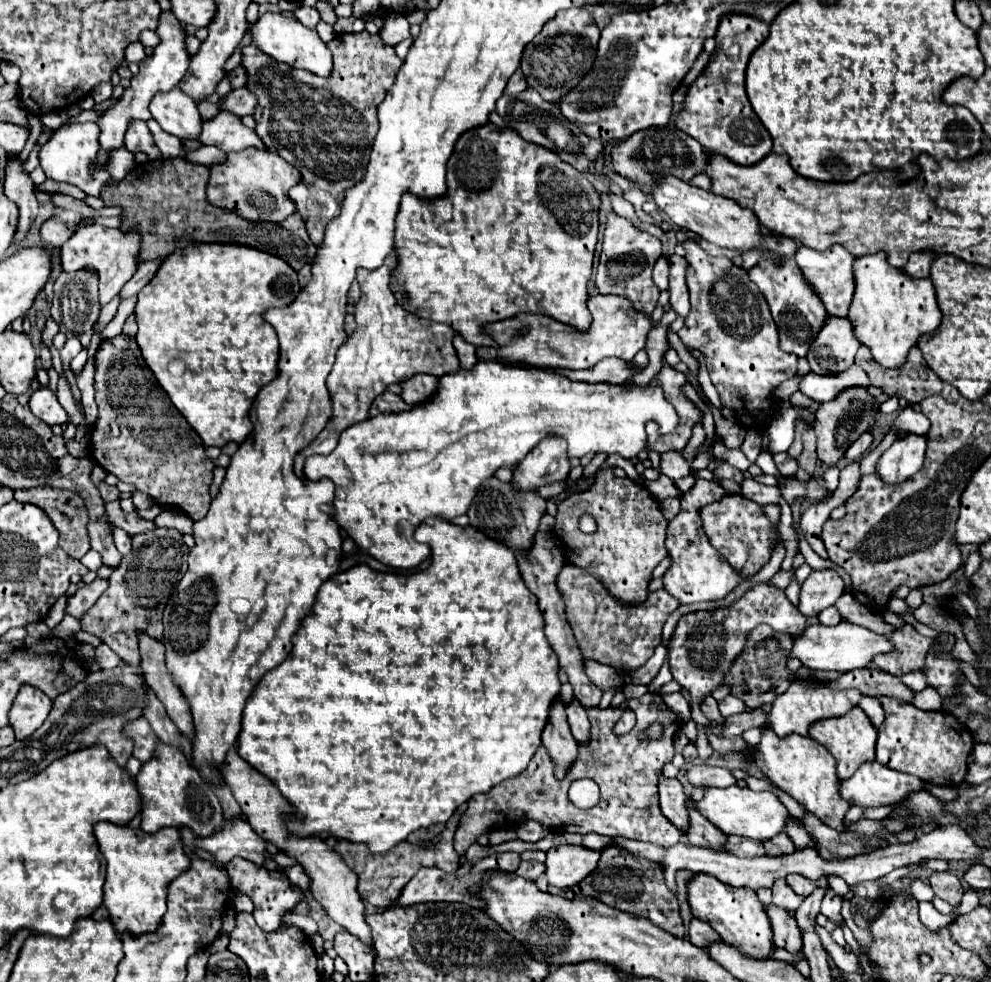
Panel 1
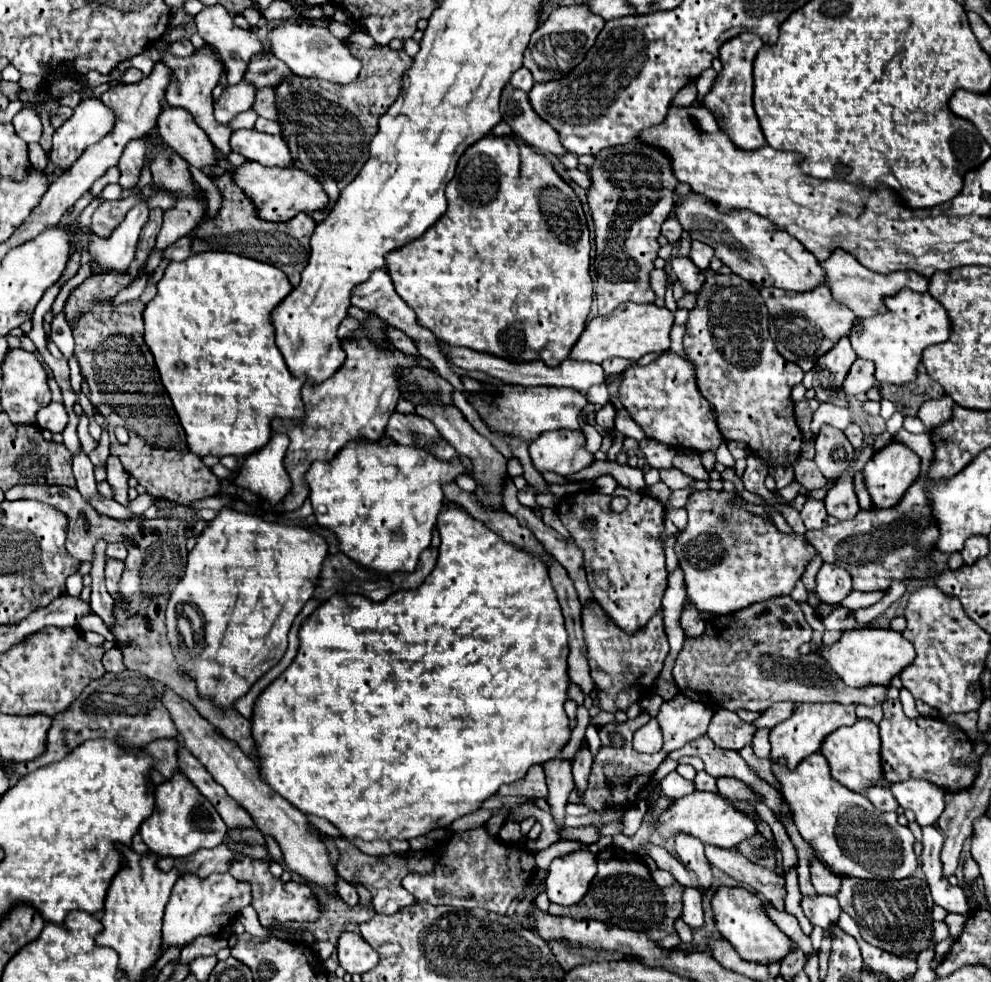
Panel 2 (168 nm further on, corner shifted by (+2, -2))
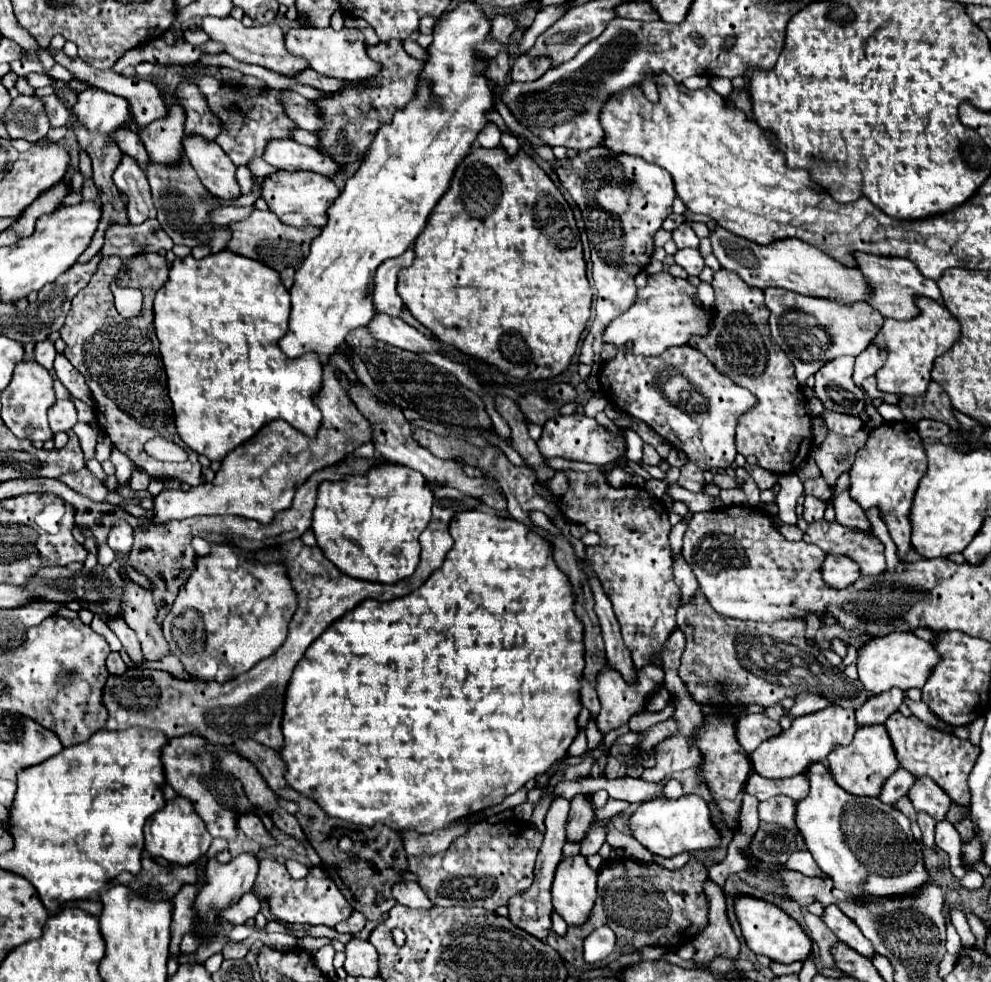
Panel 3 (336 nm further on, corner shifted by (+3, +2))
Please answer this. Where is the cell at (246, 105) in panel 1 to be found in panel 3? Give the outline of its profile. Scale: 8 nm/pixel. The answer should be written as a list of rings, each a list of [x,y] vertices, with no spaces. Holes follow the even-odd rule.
[[[284,90],[284,92],[286,92],[286,114],[296,122],[296,126],[300,126],[308,132],[320,130],[322,120],[320,120],[320,114],[318,114],[318,108],[314,106],[314,102],[302,98],[294,90]]]

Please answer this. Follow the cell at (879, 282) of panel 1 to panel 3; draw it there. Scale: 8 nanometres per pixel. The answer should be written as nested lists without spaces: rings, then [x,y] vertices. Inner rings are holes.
[[[916,296],[914,304],[920,310],[918,316],[910,318],[908,322],[886,318],[882,332],[878,332],[878,338],[872,340],[874,346],[886,352],[886,360],[882,368],[878,368],[878,372],[874,374],[878,382],[878,390],[892,392],[898,396],[904,396],[904,394],[922,396],[930,382],[930,368],[934,358],[944,354],[960,336],[958,320],[954,320],[954,316],[948,312],[946,306],[922,296]]]

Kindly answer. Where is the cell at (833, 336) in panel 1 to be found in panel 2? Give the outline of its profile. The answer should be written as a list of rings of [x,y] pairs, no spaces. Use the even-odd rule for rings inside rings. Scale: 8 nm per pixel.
[[[839,340],[839,344],[827,356],[823,356],[819,364],[815,364],[813,388],[821,402],[849,408],[849,400],[843,392],[843,380],[855,360],[857,360],[857,354],[851,348],[851,342]]]

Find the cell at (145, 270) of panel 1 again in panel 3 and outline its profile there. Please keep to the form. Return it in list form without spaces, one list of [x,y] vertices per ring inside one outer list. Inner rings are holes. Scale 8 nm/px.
[[[252,206],[250,208],[216,208],[210,212],[210,218],[214,218],[216,224],[230,224],[230,222],[238,222],[242,218],[246,218],[250,214]]]

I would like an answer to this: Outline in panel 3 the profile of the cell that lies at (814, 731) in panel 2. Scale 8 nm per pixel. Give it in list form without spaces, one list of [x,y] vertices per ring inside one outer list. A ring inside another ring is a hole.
[[[828,706],[820,712],[798,716],[792,720],[792,726],[788,730],[782,730],[774,740],[762,742],[752,754],[750,760],[754,764],[754,770],[766,778],[788,778],[798,776],[798,772],[804,772],[810,764],[826,760],[830,750],[838,744],[850,744],[854,738],[858,724],[854,720],[852,708],[840,708],[840,706]]]

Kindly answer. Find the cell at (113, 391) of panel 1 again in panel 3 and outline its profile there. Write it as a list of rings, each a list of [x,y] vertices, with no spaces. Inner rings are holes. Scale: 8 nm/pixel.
[[[142,254],[136,258],[120,260],[116,256],[104,258],[98,264],[98,272],[94,280],[86,288],[82,288],[74,300],[72,308],[66,314],[66,322],[60,328],[60,336],[66,342],[66,358],[74,364],[74,368],[84,376],[92,396],[96,400],[96,416],[102,432],[112,438],[112,444],[124,452],[138,468],[146,470],[152,478],[158,480],[180,480],[188,486],[202,484],[198,454],[192,452],[192,458],[186,462],[158,462],[144,452],[144,444],[148,438],[154,438],[156,432],[152,428],[140,426],[134,420],[134,412],[170,412],[170,398],[166,388],[166,372],[158,350],[158,340],[152,326],[152,302],[158,288],[168,280],[170,264],[158,254]],[[118,276],[118,286],[138,288],[144,294],[144,308],[136,318],[122,318],[114,308],[114,296],[110,290],[110,282]]]

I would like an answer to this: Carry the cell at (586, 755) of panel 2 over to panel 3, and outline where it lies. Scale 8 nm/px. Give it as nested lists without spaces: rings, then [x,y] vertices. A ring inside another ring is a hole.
[[[576,794],[570,804],[572,804],[572,808],[570,808],[570,818],[568,818],[568,824],[566,824],[566,832],[568,832],[568,840],[578,842],[578,840],[584,838],[584,832],[588,830],[588,826],[592,822],[596,822],[594,808],[586,800],[586,794]]]

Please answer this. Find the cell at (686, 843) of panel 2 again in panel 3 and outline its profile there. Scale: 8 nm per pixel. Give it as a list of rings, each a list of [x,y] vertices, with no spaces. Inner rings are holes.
[[[710,878],[704,882],[704,892],[708,900],[708,924],[692,938],[692,946],[696,948],[694,962],[710,962],[716,956],[736,958],[740,944],[726,918],[724,892]]]

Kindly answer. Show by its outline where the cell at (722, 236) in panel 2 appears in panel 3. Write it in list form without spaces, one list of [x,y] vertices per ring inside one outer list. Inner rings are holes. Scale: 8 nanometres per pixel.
[[[718,224],[708,238],[712,242],[714,256],[718,258],[722,268],[736,272],[750,286],[758,286],[762,290],[770,286],[778,286],[804,296],[830,298],[844,304],[868,298],[870,288],[866,286],[864,276],[856,268],[838,264],[836,260],[826,256],[822,250],[814,248],[812,244],[804,244],[802,240],[778,240],[774,244],[762,246],[742,236],[734,236],[732,232],[726,232]]]

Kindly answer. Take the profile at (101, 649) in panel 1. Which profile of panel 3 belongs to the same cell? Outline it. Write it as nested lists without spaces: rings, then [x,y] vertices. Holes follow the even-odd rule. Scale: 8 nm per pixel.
[[[110,652],[108,658],[106,658],[106,666],[108,666],[110,674],[122,674],[122,672],[126,672],[126,664],[122,662],[120,652]]]

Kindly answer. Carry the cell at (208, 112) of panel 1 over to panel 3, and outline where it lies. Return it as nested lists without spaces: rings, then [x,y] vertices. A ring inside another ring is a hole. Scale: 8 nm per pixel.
[[[204,16],[202,18],[202,30],[210,36],[212,42],[218,42],[226,48],[228,54],[232,54],[236,60],[240,62],[248,62],[248,64],[258,64],[264,68],[270,68],[278,74],[284,76],[292,76],[300,70],[304,70],[308,64],[302,58],[290,56],[284,48],[284,32],[276,26],[276,24],[268,24],[268,26],[252,26],[246,28],[242,22],[234,20],[232,16],[224,16],[224,18],[216,18],[216,16]]]

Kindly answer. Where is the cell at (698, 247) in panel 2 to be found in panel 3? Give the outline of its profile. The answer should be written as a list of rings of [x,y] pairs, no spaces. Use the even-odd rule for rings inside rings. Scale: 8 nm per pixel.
[[[678,226],[672,232],[672,238],[678,248],[698,248],[698,244],[700,244],[700,238],[694,234],[694,230],[690,226]]]

